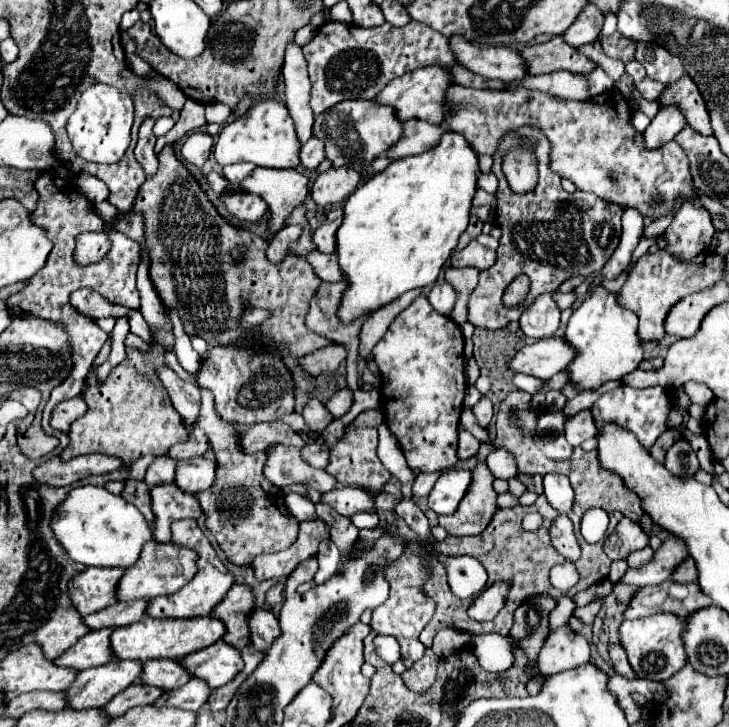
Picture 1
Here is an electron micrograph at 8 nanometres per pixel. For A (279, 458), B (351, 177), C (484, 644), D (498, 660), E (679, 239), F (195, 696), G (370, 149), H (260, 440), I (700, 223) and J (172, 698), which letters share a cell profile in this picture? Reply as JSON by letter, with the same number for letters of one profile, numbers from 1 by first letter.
{"A":1,"B":2,"C":3,"D":3,"E":4,"F":5,"G":6,"H":7,"I":4,"J":5}

